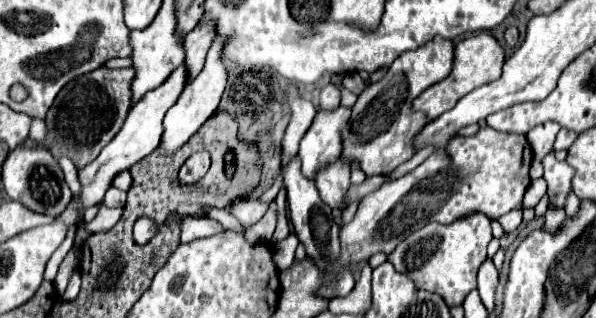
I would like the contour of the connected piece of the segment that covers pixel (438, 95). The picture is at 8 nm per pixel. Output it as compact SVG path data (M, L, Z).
M490 33L472 35L472 37L468 37L468 39L464 39L464 41L460 41L456 45L454 69L452 69L450 77L446 77L444 81L428 87L424 93L420 93L420 97L414 101L414 109L424 111L430 119L436 119L444 111L452 109L464 95L474 91L476 87L482 87L484 83L496 81L502 75L502 65L504 65L504 49L502 49L502 45Z

